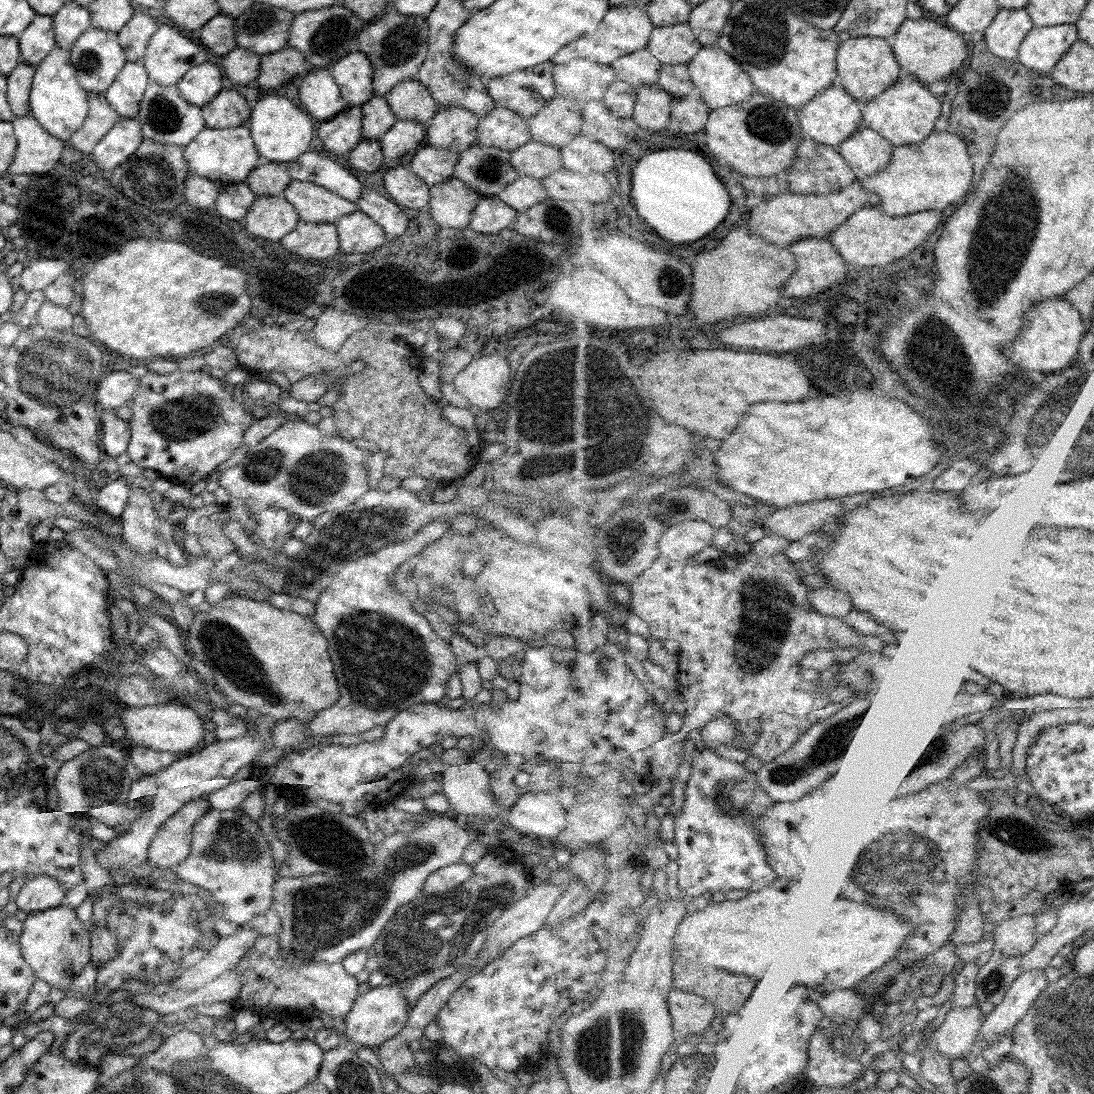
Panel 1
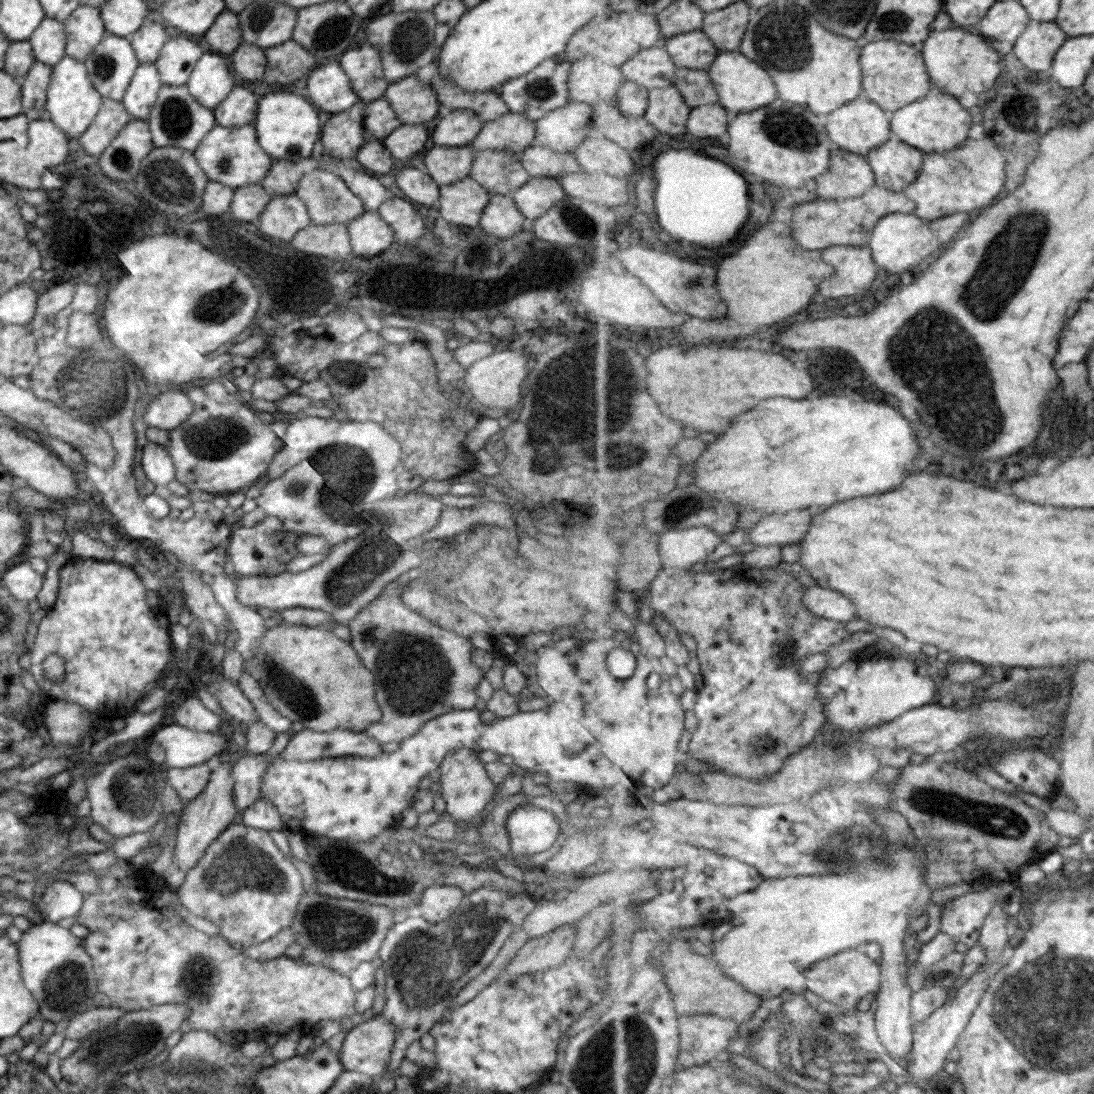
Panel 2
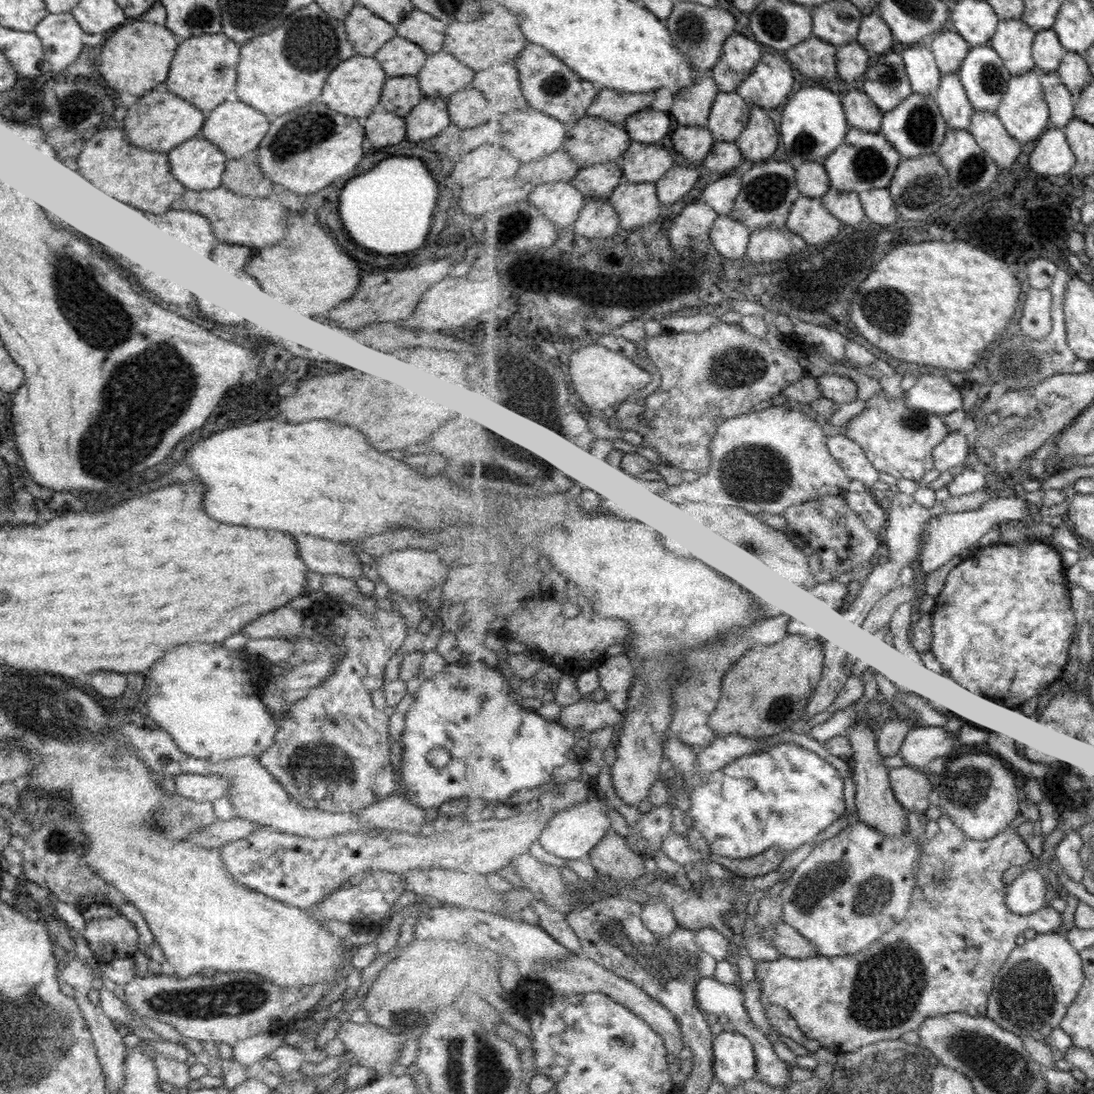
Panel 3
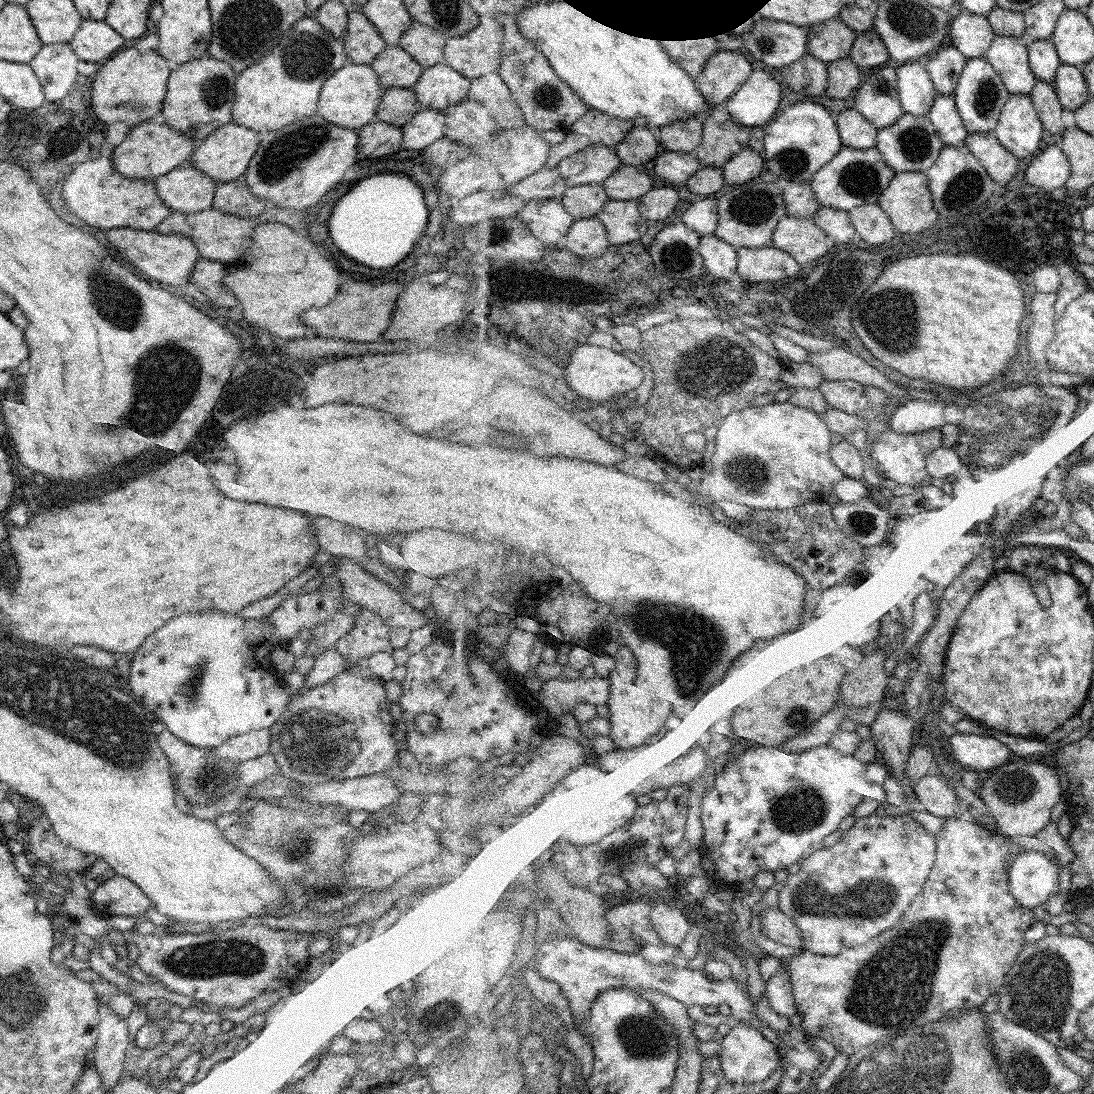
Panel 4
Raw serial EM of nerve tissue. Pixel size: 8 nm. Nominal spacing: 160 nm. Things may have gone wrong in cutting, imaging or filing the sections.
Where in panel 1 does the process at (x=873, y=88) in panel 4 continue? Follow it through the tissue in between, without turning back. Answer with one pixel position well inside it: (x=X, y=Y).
(x=203, y=82)

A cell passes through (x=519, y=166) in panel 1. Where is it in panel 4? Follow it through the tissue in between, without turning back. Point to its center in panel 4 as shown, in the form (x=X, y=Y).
(x=547, y=184)

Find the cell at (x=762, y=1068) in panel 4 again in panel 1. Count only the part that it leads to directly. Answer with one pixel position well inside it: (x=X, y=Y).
(x=376, y=1016)

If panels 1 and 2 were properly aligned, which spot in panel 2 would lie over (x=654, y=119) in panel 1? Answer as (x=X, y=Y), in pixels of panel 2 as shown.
(x=671, y=114)

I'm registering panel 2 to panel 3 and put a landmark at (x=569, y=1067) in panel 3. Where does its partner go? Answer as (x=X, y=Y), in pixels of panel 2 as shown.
(x=521, y=1063)

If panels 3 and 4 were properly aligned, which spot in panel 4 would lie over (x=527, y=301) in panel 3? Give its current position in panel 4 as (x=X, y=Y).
(x=517, y=302)

